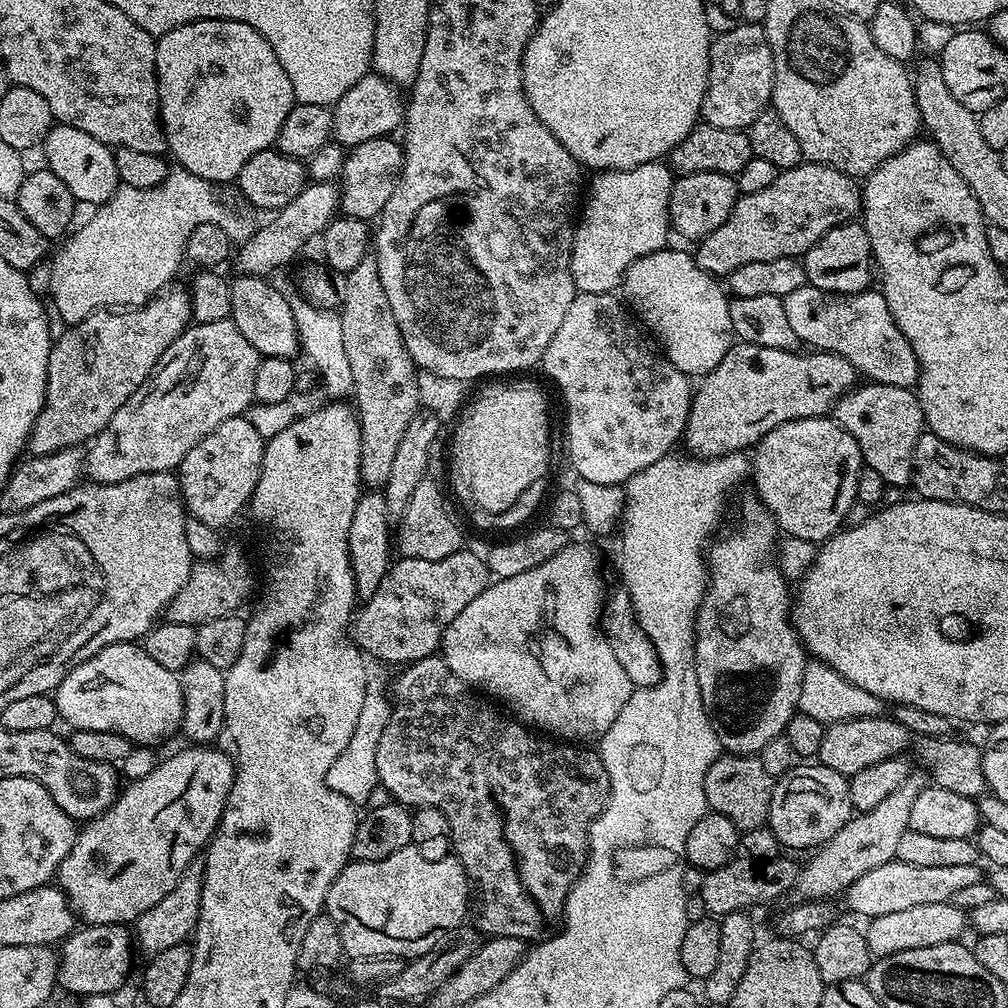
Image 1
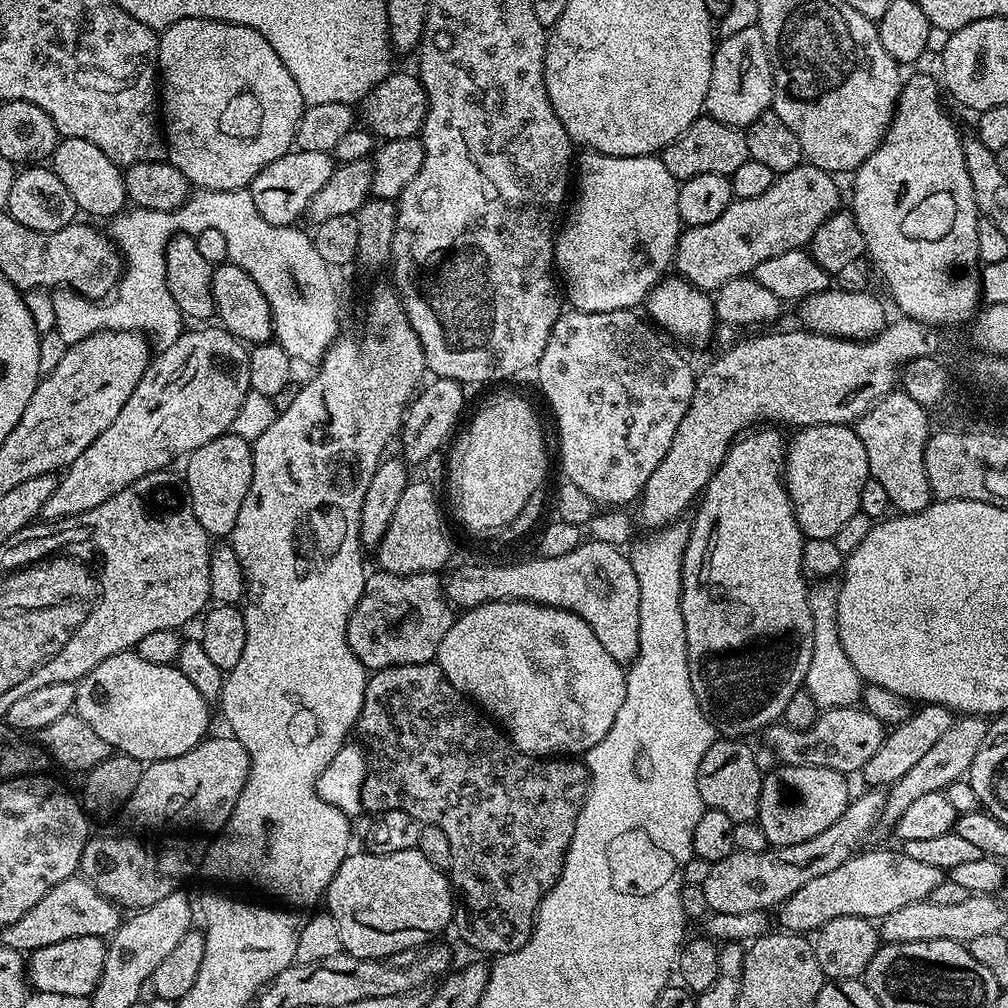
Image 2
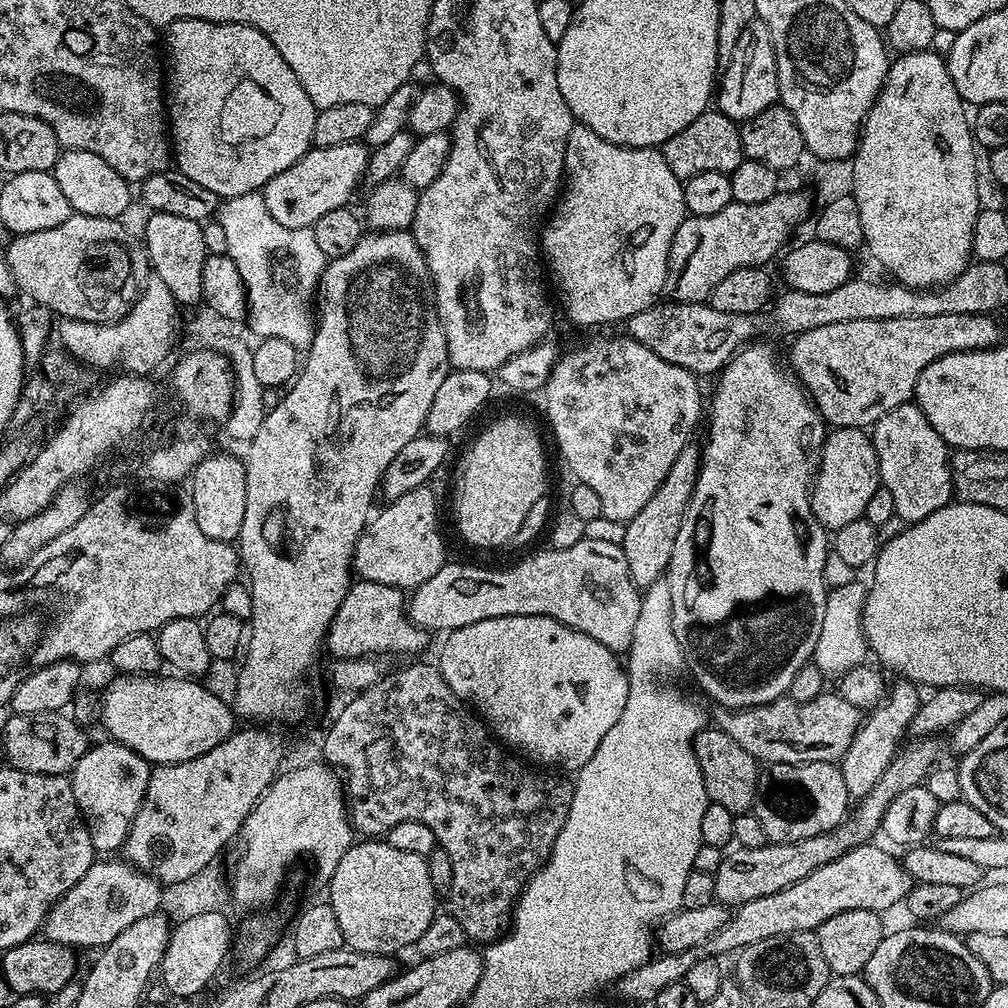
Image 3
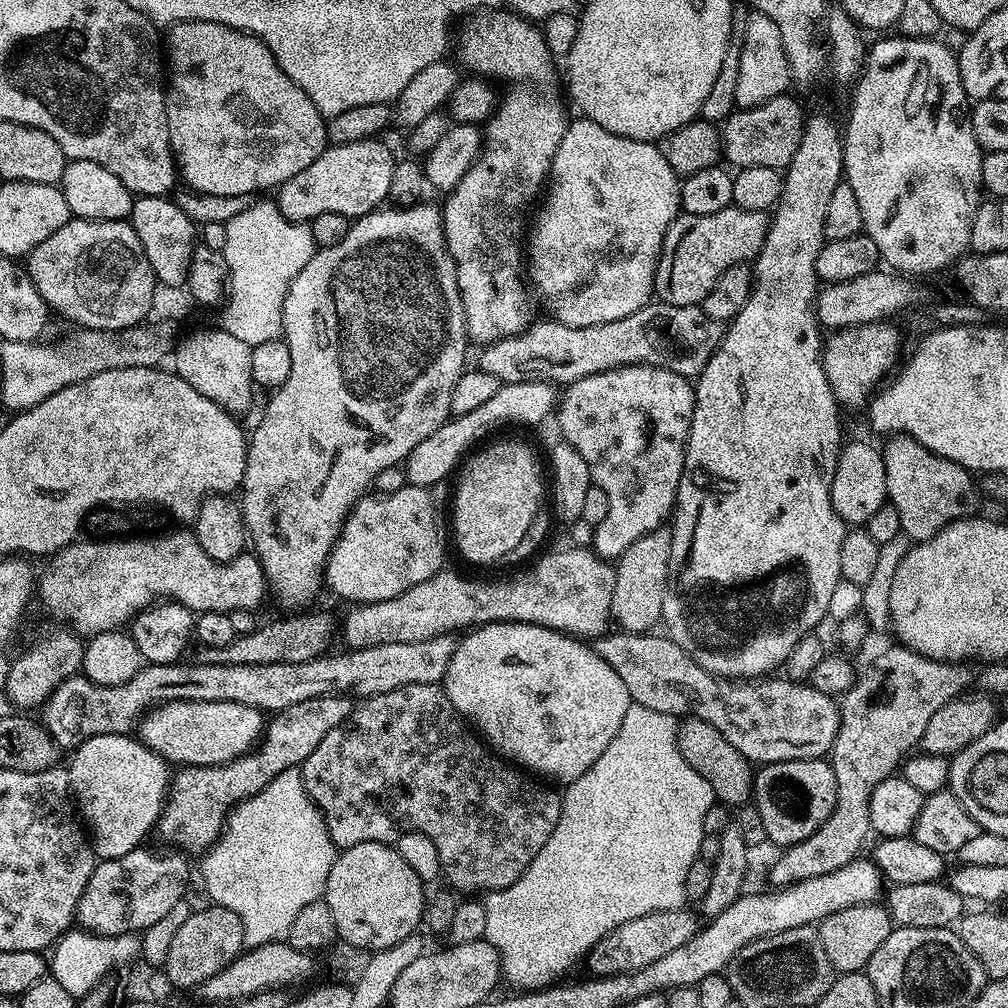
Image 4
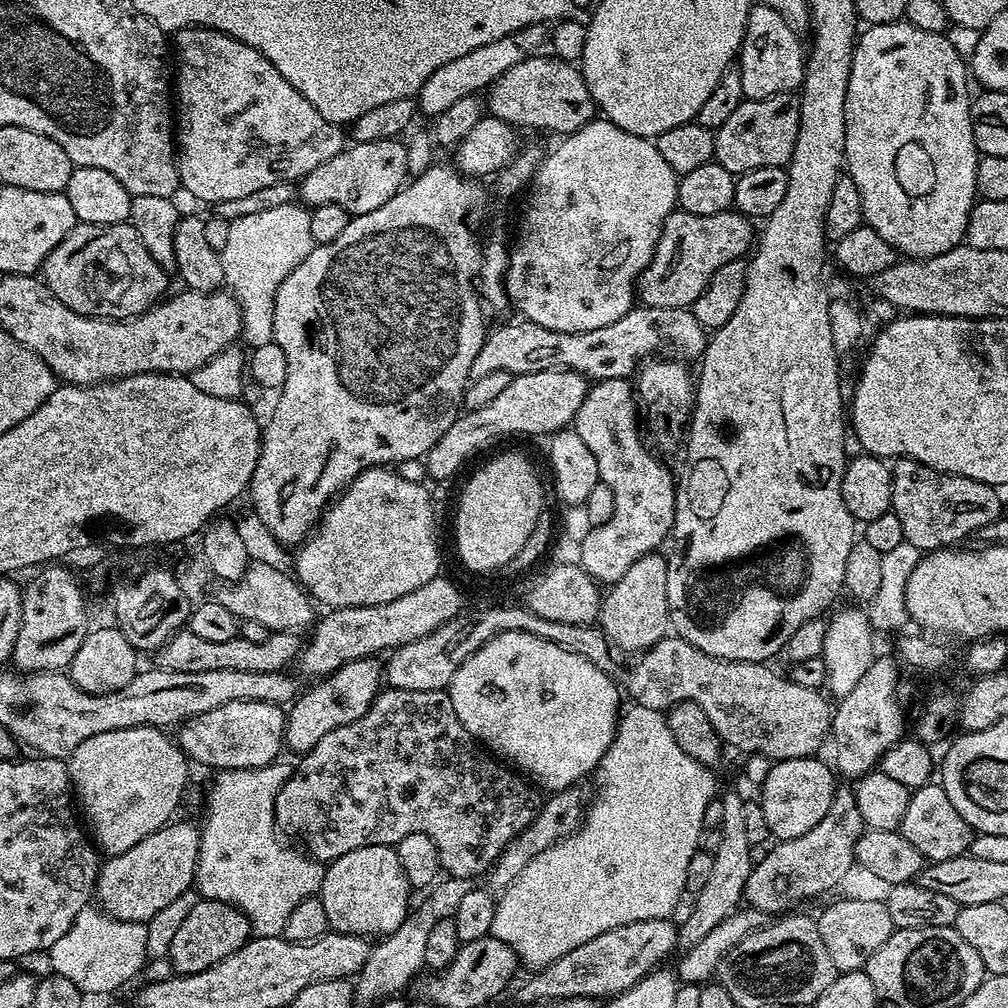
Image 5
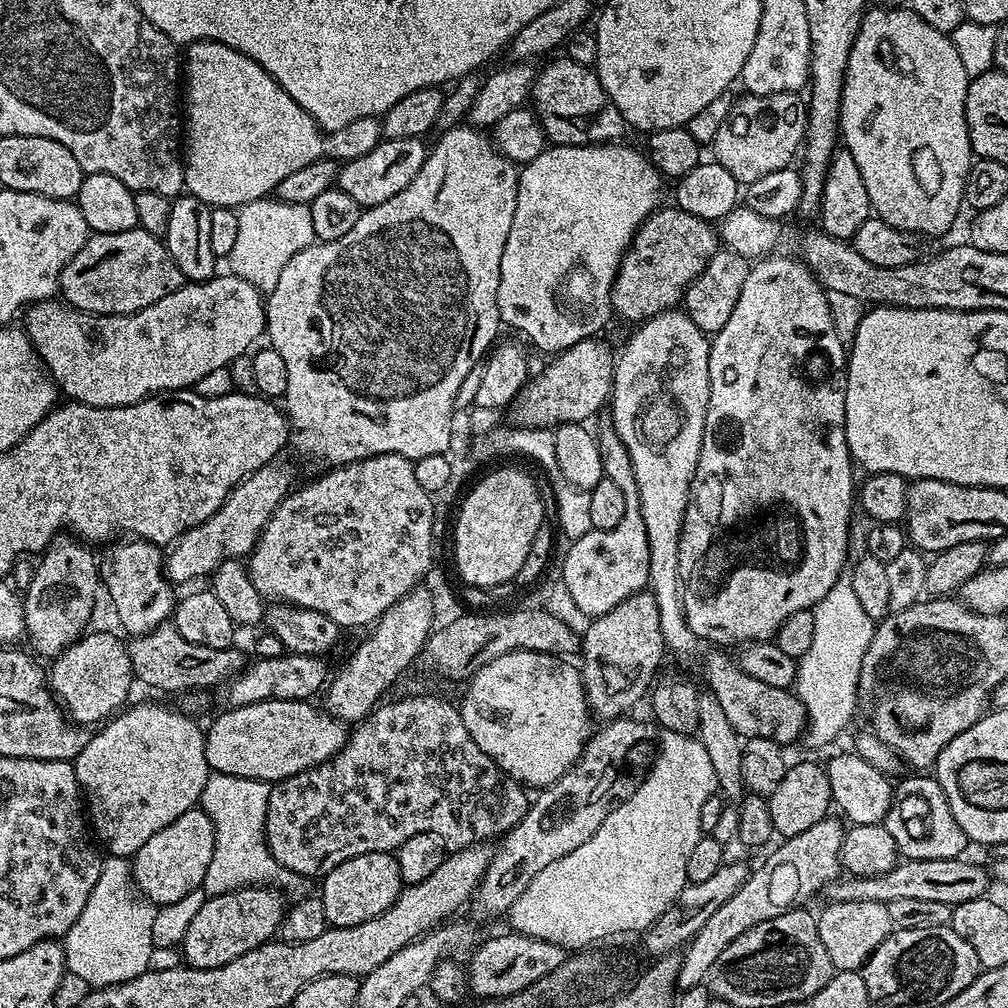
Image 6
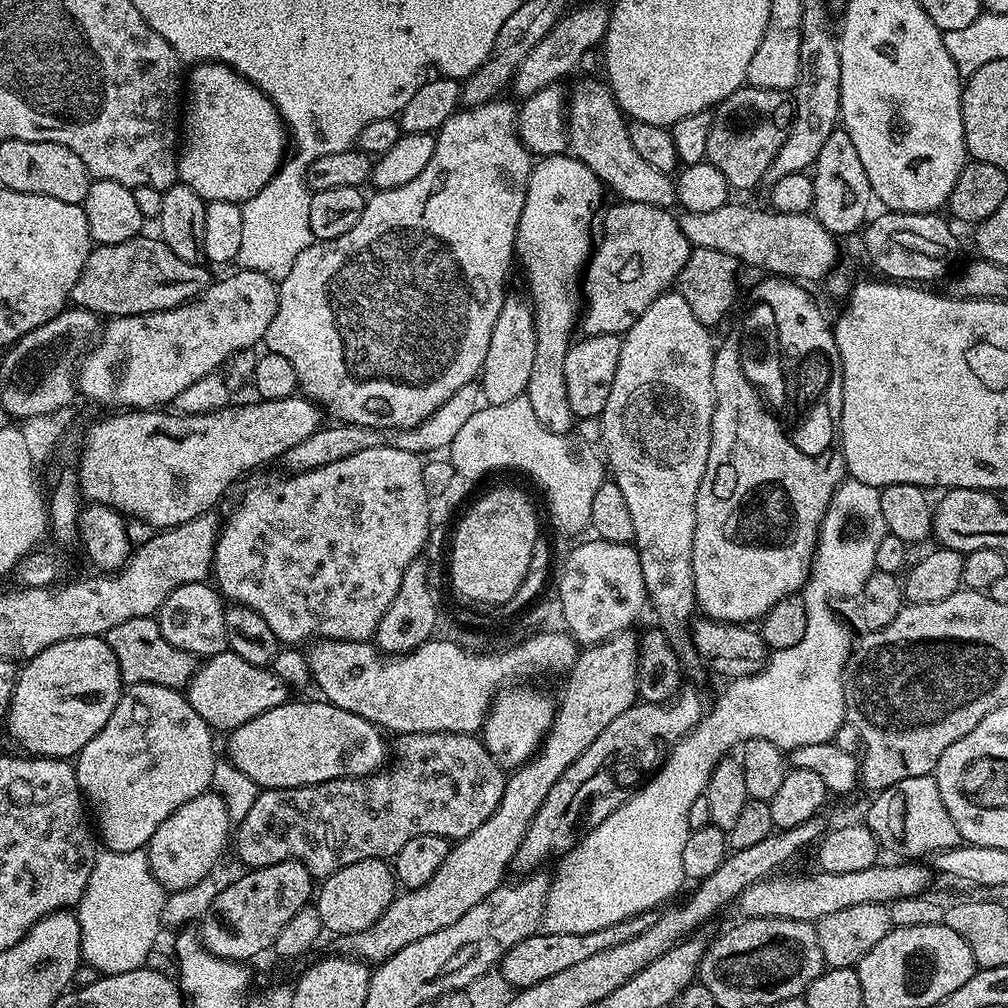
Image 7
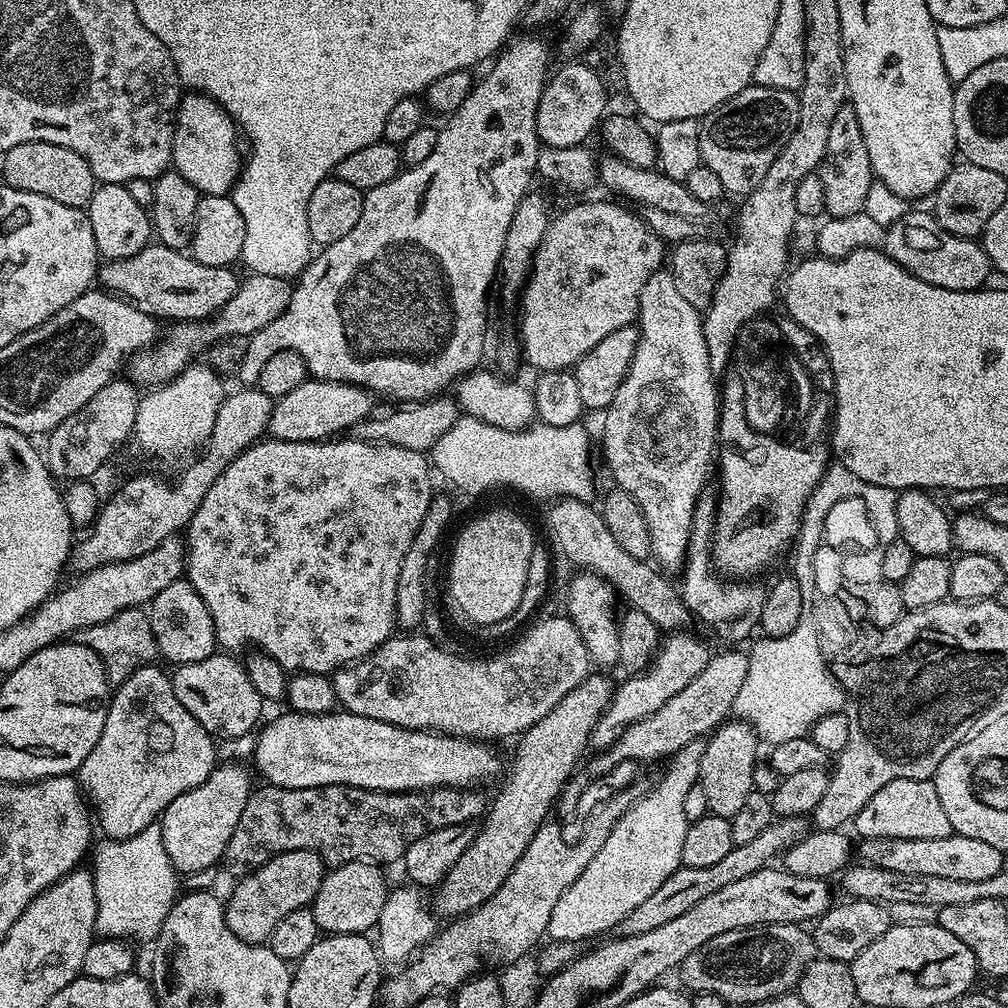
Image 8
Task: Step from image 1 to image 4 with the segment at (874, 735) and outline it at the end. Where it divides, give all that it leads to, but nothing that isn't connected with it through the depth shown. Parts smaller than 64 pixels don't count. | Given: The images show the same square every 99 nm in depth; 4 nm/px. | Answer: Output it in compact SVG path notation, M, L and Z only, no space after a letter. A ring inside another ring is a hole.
M617 631L617 636L605 634L595 641L596 653L610 666L614 666L618 678L626 682L626 690L633 704L641 704L650 710L670 714L677 718L691 715L710 722L714 730L722 733L722 738L734 746L734 750L757 765L786 762L787 760L819 760L832 751L832 743L838 734L840 709L833 697L822 694L811 683L797 682L787 678L760 678L755 682L733 682L727 678L711 676L702 666L698 666L667 635L629 634Z

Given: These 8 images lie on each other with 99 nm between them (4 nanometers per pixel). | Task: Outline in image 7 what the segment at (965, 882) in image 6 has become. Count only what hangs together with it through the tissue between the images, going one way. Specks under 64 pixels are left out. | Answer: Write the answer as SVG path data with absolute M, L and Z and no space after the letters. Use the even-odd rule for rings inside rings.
M878 862L866 870L854 870L851 874L830 874L812 870L809 876L784 876L773 874L767 880L760 880L741 893L738 899L740 916L757 920L758 918L782 918L783 920L806 920L815 922L826 918L826 914L835 914L837 910L847 910L850 906L863 906L865 902L871 904L891 904L893 900L901 900L903 896L923 896L932 884L934 872L924 862L896 862L900 864L884 864Z

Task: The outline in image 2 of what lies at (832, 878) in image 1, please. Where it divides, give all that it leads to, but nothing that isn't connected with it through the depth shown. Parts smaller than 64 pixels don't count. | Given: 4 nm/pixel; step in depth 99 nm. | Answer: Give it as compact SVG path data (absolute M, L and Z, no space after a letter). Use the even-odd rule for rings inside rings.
M961 715L953 722L950 730L946 730L946 734L942 734L942 738L938 738L932 749L912 767L910 774L906 774L898 783L891 785L884 798L883 819L895 822L902 818L902 814L917 798L923 798L931 792L947 790L955 780L965 779L974 762L974 754L978 754L978 746L982 746L982 741L986 738L988 725L989 721L983 716Z

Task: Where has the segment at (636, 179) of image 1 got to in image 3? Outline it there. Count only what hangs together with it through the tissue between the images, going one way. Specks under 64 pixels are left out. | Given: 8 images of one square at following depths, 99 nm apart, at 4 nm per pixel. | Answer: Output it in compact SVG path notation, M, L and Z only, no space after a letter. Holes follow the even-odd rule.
M576 122L573 123L570 130L570 138L566 142L566 158L564 159L564 170L566 173L566 187L563 189L562 195L559 197L558 203L555 205L554 211L547 217L546 223L542 228L542 235L540 238L540 247L542 249L542 260L546 265L547 271L556 275L556 284L560 287L560 300L564 303L564 308L568 311L568 316L576 324L616 324L619 322L626 322L634 314L638 314L642 310L646 310L651 304L657 303L661 299L660 291L665 291L668 282L668 255L670 254L670 246L674 242L674 234L678 230L678 226L683 222L686 215L684 206L684 186L683 183L674 174L674 170L670 170L670 166L666 166L666 158L663 151L655 148L627 148L621 144L611 144L602 138L598 138L598 134L594 134L594 130L590 130L585 124Z

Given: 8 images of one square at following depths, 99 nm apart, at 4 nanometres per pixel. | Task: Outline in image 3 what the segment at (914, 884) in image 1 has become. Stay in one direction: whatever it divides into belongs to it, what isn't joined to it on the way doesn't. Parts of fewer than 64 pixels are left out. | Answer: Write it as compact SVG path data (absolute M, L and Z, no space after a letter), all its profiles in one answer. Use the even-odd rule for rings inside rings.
M869 842L858 846L854 850L850 850L846 854L842 854L842 858L838 858L834 862L826 862L826 866L818 866L818 870L814 870L806 878L802 878L802 882L794 882L794 886L786 886L786 890L778 890L778 894L766 894L766 898L754 898L754 902L746 902L741 904L729 915L726 926L722 926L722 930L718 930L718 934L714 934L714 938L710 938L706 948L709 953L720 954L716 952L732 952L739 953L741 948L750 946L754 942L766 942L766 938L778 938L778 934L794 934L795 932L811 932L818 926L822 926L822 922L826 922L826 918L834 918L834 914L842 914L842 910L870 910L871 912L887 913L887 908L892 908L896 903L903 901L908 895L908 891L912 889L914 881L904 868L903 863L899 859L896 860L884 848L879 848L876 842Z

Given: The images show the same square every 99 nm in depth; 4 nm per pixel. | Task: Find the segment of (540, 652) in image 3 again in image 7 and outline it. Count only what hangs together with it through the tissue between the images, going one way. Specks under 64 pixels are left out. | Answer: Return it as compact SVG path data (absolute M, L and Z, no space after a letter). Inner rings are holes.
M509 686L503 689L484 720L482 739L486 750L505 770L515 770L536 755L556 716L557 701L553 697L551 700L540 688L528 687L532 686Z

